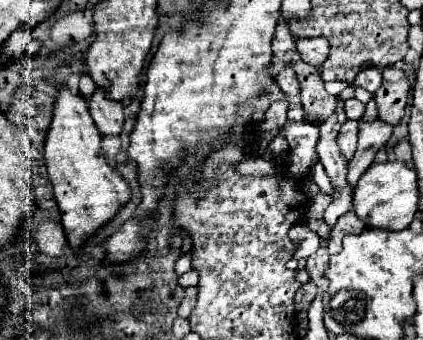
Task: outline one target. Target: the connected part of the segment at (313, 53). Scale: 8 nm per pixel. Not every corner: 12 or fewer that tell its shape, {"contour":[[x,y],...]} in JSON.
{"contour":[[296,39],[308,65],[320,67],[330,51],[328,39]]}

